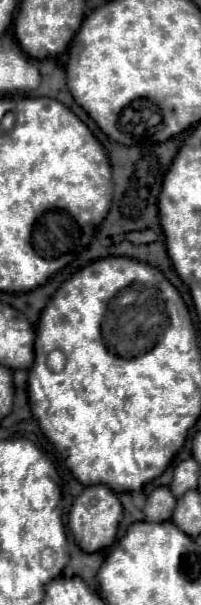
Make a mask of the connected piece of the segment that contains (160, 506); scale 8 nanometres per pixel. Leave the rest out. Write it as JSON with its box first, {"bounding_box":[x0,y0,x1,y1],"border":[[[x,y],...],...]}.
{"bounding_box":[143,486,177,522],"border":[[[167,486],[155,488],[155,490],[149,494],[147,504],[145,504],[145,508],[143,508],[145,520],[147,520],[147,522],[165,522],[165,520],[171,520],[175,502],[177,502],[177,498],[169,492]]]}

